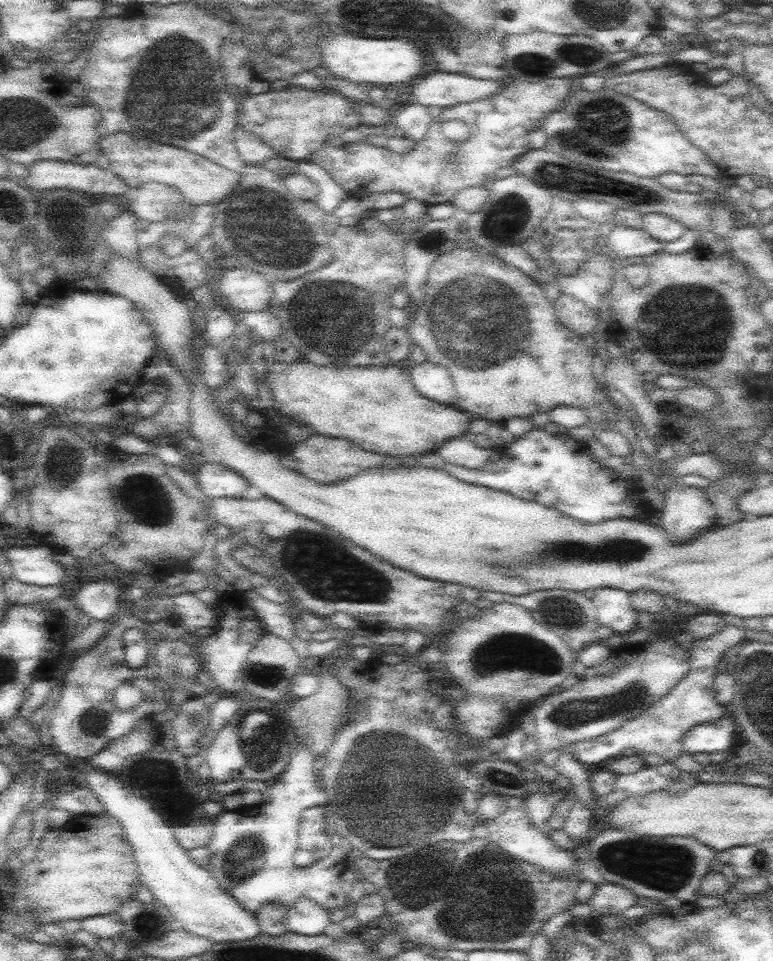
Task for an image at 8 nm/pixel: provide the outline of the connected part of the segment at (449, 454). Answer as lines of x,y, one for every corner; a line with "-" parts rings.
465,433
456,438
449,438
437,451
445,462
474,470
489,461
492,448
478,446
472,437

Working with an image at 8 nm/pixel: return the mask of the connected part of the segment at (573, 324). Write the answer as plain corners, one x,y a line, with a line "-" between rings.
561,294
554,302
556,314
569,329
579,335
592,334
598,324
597,311
584,302
567,294

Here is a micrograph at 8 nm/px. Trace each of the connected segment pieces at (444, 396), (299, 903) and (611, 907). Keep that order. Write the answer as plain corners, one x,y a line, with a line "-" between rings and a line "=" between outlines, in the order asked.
426,360
412,370
411,377
414,388
424,396
444,405
456,402
454,379
445,366
=
303,896
288,908
289,930
306,936
322,934
331,923
331,913
310,898
=
616,883
599,885
595,895
589,900
597,917
621,913
634,906
639,896
626,886

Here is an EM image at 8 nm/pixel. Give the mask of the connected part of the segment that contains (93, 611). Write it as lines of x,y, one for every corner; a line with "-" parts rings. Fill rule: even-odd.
110,574
96,582
89,582
76,593
74,606
84,611
90,620
108,621
118,611
122,586

